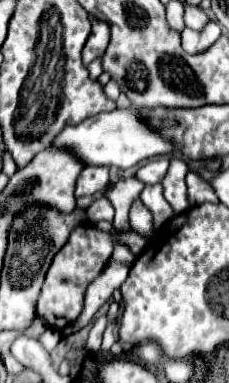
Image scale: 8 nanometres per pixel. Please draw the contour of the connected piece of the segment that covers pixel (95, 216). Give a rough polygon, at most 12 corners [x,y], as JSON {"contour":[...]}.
{"contour":[[108,198],[92,202],[86,210],[90,222],[112,222],[114,208]]}

